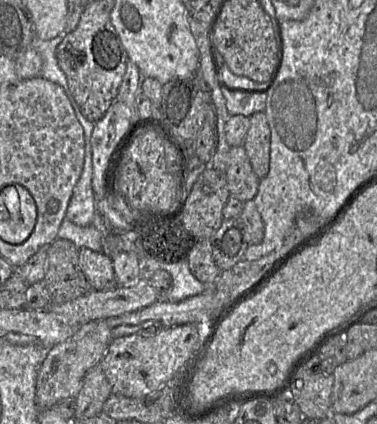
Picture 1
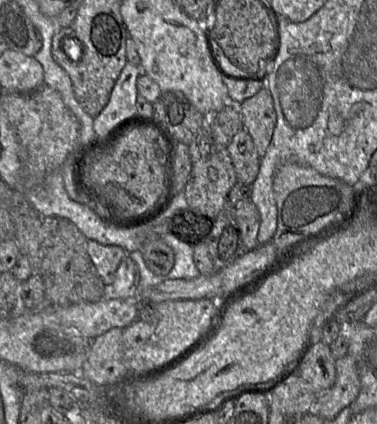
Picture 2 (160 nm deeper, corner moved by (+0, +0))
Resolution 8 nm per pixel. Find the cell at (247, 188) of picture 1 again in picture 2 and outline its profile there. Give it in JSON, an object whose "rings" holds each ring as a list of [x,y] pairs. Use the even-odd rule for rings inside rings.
{"rings":[[[242,128],[226,147],[237,181],[252,186],[255,181],[262,158],[258,156],[253,140],[245,128]]]}

